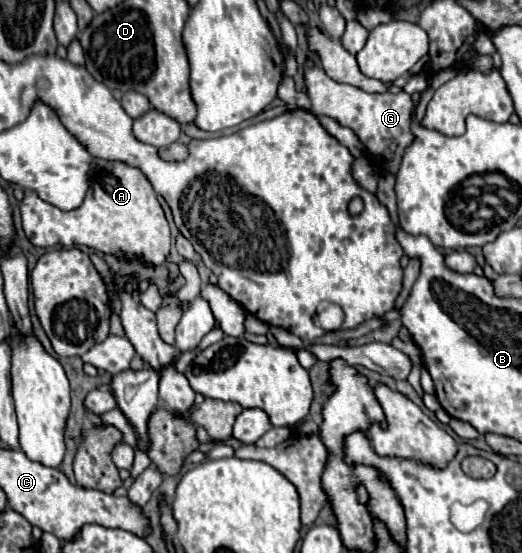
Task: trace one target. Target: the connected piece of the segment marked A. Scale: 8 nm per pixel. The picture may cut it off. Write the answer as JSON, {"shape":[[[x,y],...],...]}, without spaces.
{"shape":[[[93,158],[93,166],[89,170],[89,190],[85,194],[83,204],[75,210],[63,212],[57,206],[43,202],[33,190],[25,190],[25,198],[21,200],[21,220],[23,220],[23,230],[29,238],[29,242],[33,246],[41,246],[41,248],[57,246],[57,244],[63,248],[71,248],[71,246],[79,244],[79,246],[95,248],[103,254],[117,254],[119,258],[127,258],[127,260],[143,258],[155,266],[165,262],[165,258],[169,256],[169,246],[171,246],[169,224],[167,224],[161,204],[157,202],[153,186],[149,184],[147,176],[139,168],[133,168],[133,166],[121,164],[121,162],[113,162],[113,160]]]}

